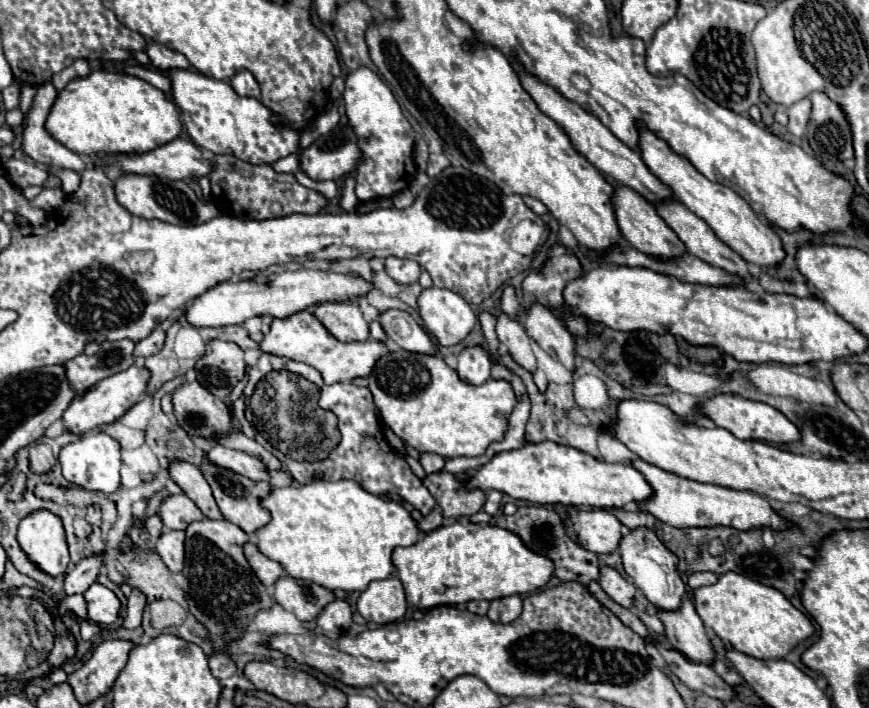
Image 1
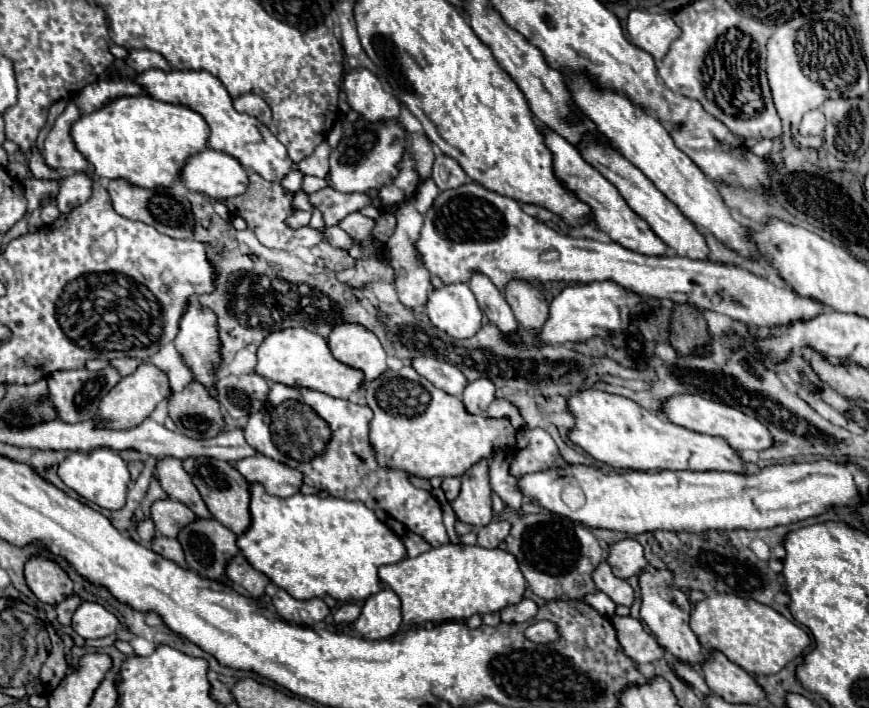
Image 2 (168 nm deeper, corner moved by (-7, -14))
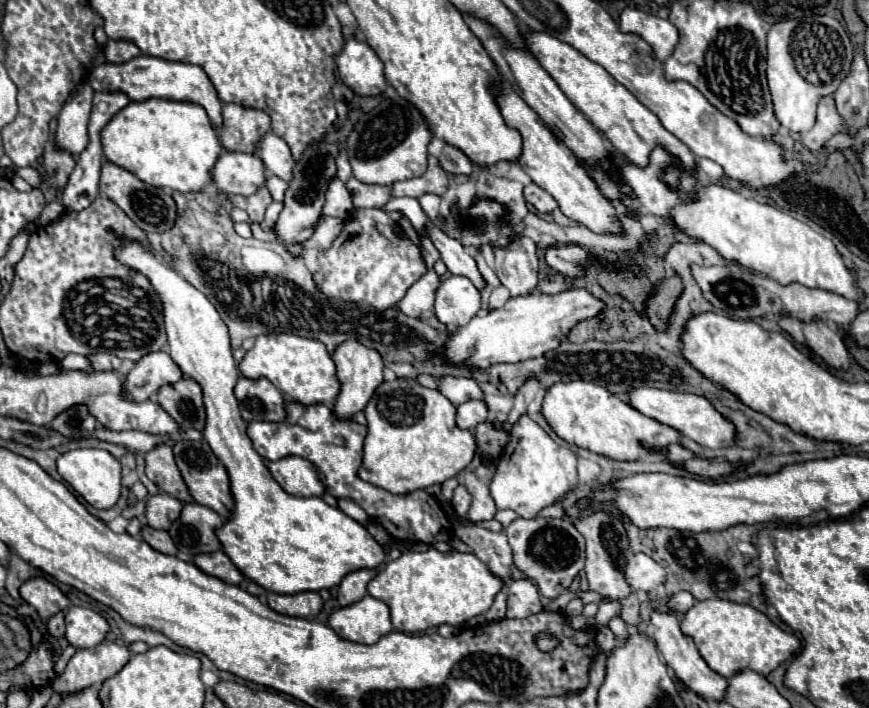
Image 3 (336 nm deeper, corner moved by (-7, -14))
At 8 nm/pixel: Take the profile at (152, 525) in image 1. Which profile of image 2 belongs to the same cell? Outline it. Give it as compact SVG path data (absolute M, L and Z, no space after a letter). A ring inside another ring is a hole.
M148 518L148 520L140 522L136 530L138 530L140 542L142 542L146 548L150 548L150 544L152 544L152 540L154 540L154 536L156 536L156 528L154 528L154 522Z

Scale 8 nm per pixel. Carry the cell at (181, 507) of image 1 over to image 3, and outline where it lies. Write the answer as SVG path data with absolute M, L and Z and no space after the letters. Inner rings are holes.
M160 492L156 496L150 496L146 504L148 526L158 528L158 530L168 530L172 522L178 518L180 510L182 510L182 502L172 498L170 494Z

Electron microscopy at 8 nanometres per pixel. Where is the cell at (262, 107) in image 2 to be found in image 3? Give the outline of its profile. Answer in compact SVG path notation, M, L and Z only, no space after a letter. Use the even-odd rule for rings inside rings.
M224 104L220 140L228 152L254 154L266 132L270 132L270 116L266 112Z

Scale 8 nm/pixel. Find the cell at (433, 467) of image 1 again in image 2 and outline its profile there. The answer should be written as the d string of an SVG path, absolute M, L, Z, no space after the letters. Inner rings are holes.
M444 478L442 480L442 490L444 490L448 502L452 502L458 496L458 490L460 490L460 478Z

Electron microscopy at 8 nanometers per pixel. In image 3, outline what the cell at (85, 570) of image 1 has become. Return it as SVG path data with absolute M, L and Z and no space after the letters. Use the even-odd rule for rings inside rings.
M58 612L58 614L54 614L54 618L48 620L48 634L54 638L64 636L64 612Z

